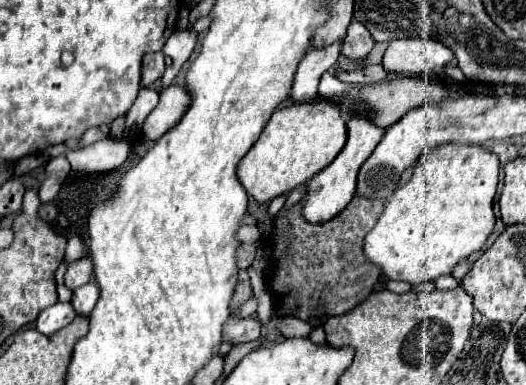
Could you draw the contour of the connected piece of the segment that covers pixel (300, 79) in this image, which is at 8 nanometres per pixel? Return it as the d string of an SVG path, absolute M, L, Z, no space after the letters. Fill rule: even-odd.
M332 44L330 48L312 48L304 54L292 84L292 100L308 102L318 96L320 76L338 60L340 44Z

